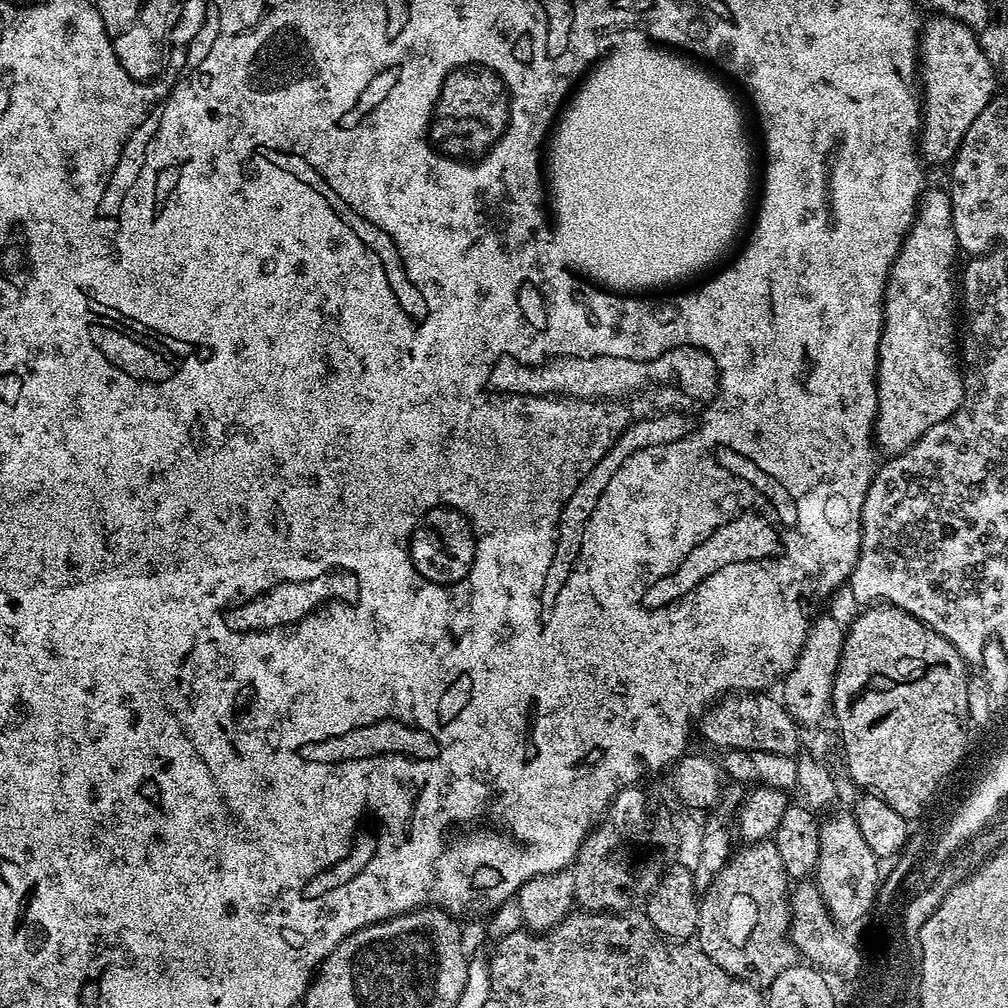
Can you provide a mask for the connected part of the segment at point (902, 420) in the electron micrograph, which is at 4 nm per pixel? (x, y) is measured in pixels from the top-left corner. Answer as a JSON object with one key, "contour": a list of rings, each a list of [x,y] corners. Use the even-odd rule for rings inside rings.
{"contour":[[[943,187],[933,192],[925,191],[884,286],[884,328],[880,332],[876,363],[878,406],[874,444],[881,453],[888,452],[889,457],[908,451],[911,444],[918,442],[918,438],[930,430],[930,426],[953,416],[964,403],[964,374],[958,355],[958,320],[952,317],[952,311],[958,308],[958,288],[952,285],[956,256],[958,245],[947,191]]]}

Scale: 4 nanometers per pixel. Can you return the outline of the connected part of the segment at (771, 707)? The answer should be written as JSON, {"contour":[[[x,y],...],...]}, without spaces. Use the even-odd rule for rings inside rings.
{"contour":[[[759,691],[721,695],[720,699],[699,717],[698,732],[710,743],[720,747],[720,750],[737,748],[795,757],[801,747],[801,729],[794,717],[785,710],[783,703],[777,697],[775,700],[768,695],[772,694]]]}

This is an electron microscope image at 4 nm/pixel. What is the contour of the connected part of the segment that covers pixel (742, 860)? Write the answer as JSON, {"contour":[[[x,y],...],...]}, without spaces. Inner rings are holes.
{"contour":[[[767,838],[743,845],[741,852],[733,851],[727,864],[710,882],[709,888],[699,897],[700,915],[695,939],[700,951],[722,966],[731,976],[749,981],[757,986],[771,984],[782,970],[791,968],[798,960],[798,949],[792,943],[792,905],[790,903],[790,877],[784,869],[782,854],[778,854],[775,839]]]}

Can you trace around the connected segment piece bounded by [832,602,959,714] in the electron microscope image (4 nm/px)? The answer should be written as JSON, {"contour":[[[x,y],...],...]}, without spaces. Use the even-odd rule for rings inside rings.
{"contour":[[[876,602],[855,613],[858,619],[864,620],[864,640],[852,640],[849,632],[844,633],[844,649],[840,651],[840,668],[836,671],[832,687],[832,708],[837,713],[843,714],[851,706],[852,699],[873,683],[872,676],[881,676],[884,679],[881,681],[884,682],[910,680],[925,672],[935,658],[939,658],[943,664],[953,664],[958,659],[959,656],[952,656],[956,648],[946,638],[942,638],[942,634],[935,632],[930,625],[923,624],[913,616],[909,620],[896,620],[898,609],[900,608],[893,604]]]}

